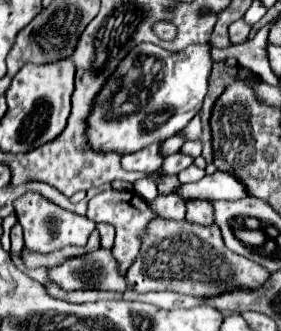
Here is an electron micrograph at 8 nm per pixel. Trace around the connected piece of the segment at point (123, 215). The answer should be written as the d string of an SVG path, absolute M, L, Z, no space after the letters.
M104 190L100 194L96 194L90 202L88 202L88 214L90 220L94 222L108 222L116 228L116 242L112 248L114 258L118 260L120 266L120 274L126 274L128 266L132 264L132 258L136 258L138 254L138 246L140 246L140 236L146 230L146 224L156 218L156 214L148 208L148 204L134 192L118 192L118 190Z

